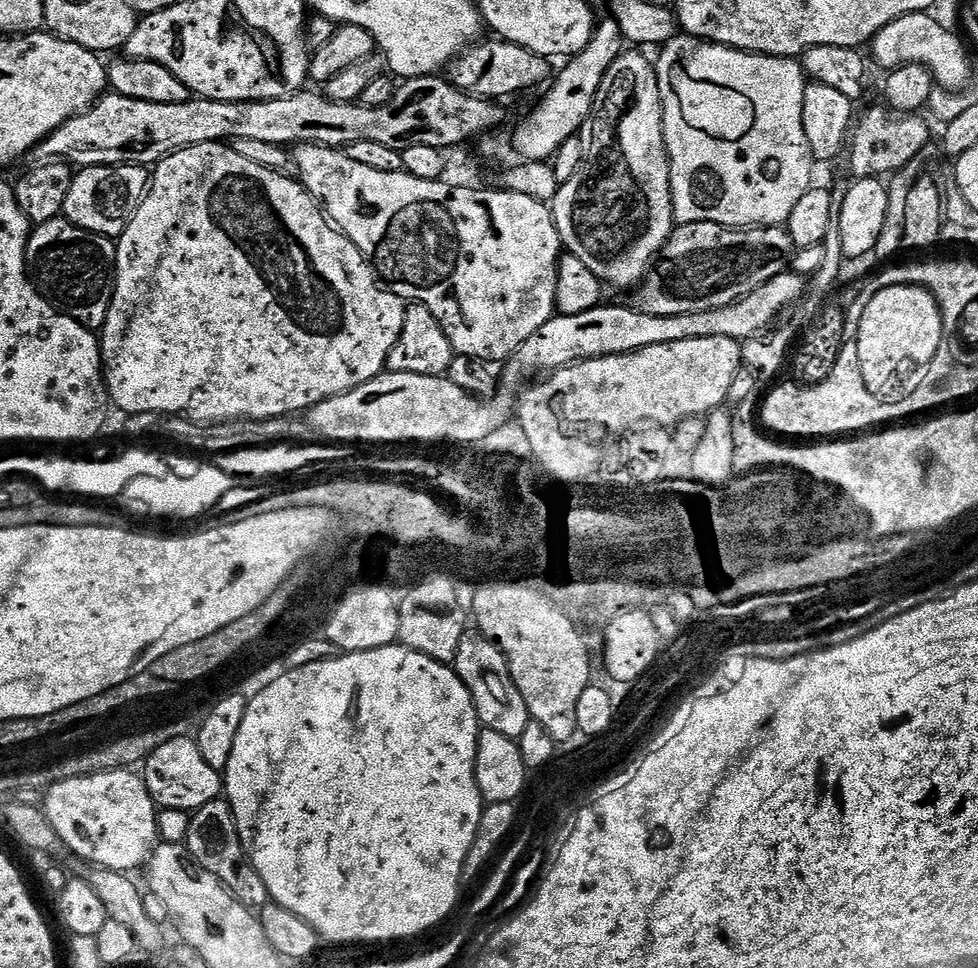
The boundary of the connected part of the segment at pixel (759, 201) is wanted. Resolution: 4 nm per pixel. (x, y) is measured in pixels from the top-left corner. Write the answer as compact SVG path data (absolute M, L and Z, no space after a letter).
M677 34L671 41L659 49L660 57L655 57L654 67L656 69L656 81L660 91L660 106L664 110L664 149L668 152L668 165L670 166L670 178L672 179L672 214L680 224L697 224L698 222L714 222L721 224L724 228L775 228L787 225L790 213L794 206L798 206L802 194L806 194L809 188L813 187L812 164L814 157L810 146L806 142L806 130L802 126L802 102L804 101L804 90L806 77L803 67L795 59L783 56L761 56L755 52L741 52L739 48L728 48L725 44L709 44L703 40L697 40L695 36Z

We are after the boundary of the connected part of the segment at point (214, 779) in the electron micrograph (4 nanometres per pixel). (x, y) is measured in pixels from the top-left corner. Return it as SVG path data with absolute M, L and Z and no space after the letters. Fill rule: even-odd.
M178 734L162 742L162 746L158 746L158 750L151 752L144 761L142 775L157 809L169 808L191 814L206 806L206 802L221 799L224 792L222 773L214 770L214 766L209 766L206 758L202 758L202 750L198 750L191 735Z

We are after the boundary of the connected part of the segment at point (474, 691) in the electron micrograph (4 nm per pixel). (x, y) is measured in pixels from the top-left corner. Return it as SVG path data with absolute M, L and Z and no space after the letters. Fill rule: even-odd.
M469 631L462 642L458 642L454 667L466 690L470 690L481 725L490 730L498 730L498 734L506 734L506 738L519 741L530 717L522 694L518 694L518 686L514 686L514 678L502 650L479 631Z

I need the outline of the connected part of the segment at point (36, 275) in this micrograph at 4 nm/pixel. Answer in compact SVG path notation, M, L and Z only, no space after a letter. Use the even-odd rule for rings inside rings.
M57 218L37 224L31 229L24 262L28 270L29 277L36 285L41 296L47 298L51 303L64 310L72 310L72 307L84 308L88 304L88 299L95 292L100 292L101 301L107 302L112 298L114 287L114 265L116 262L116 250L113 241L106 236L99 236L93 232L82 230L77 224L72 224L69 220Z

